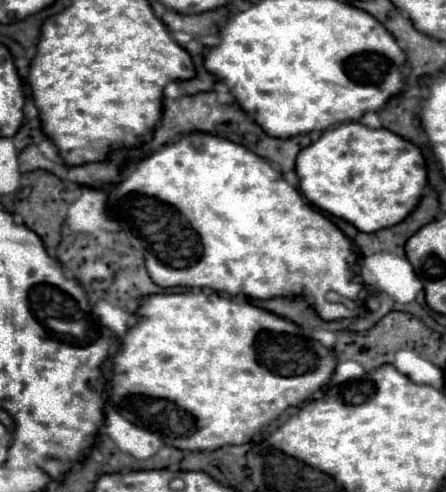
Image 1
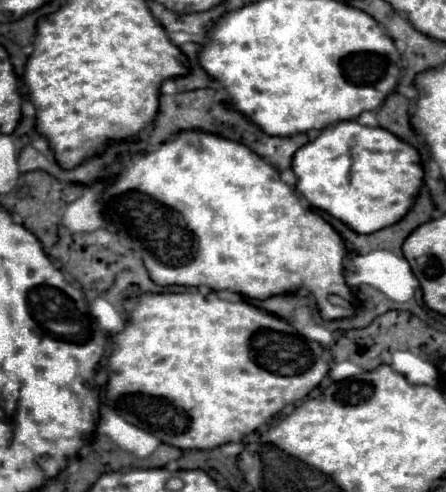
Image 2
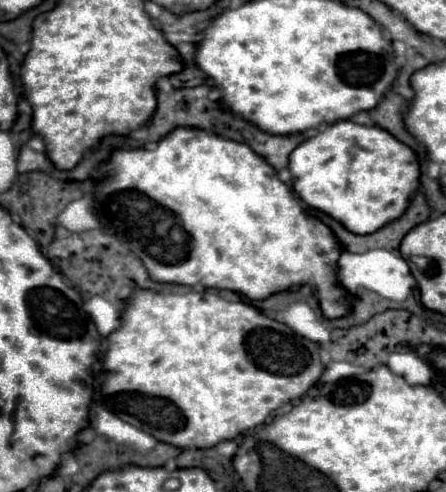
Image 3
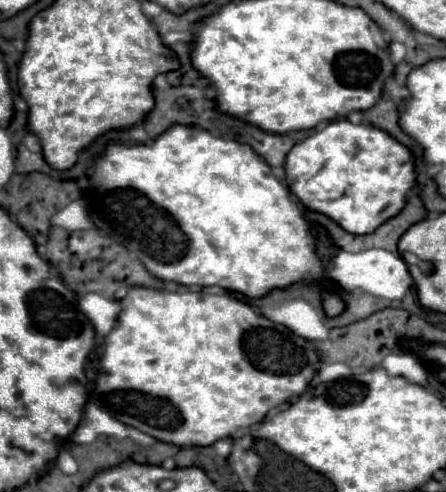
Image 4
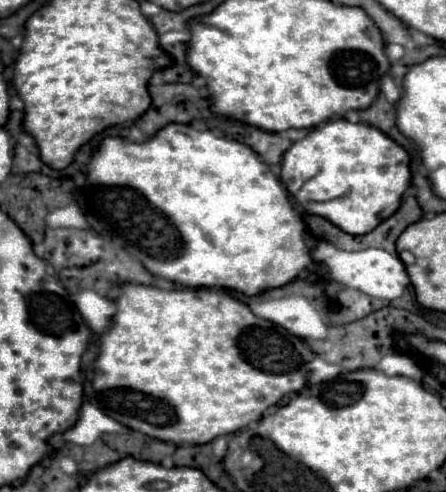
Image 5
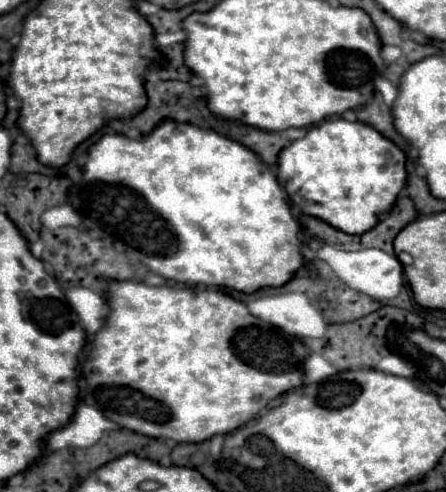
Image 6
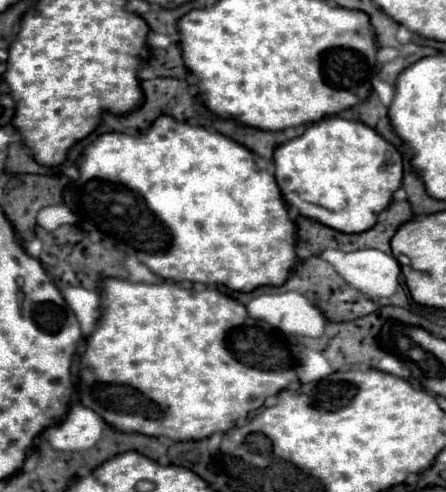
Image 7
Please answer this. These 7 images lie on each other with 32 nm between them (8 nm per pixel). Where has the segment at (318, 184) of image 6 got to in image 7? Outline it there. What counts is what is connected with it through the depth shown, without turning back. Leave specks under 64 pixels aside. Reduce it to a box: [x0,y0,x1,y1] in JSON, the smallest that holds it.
[274,116,402,234]

